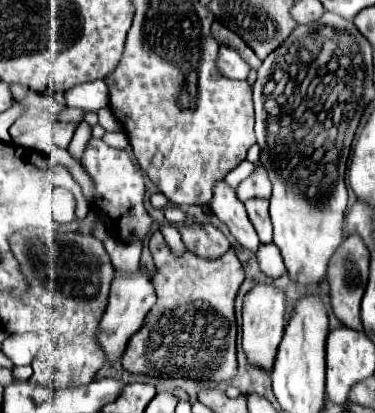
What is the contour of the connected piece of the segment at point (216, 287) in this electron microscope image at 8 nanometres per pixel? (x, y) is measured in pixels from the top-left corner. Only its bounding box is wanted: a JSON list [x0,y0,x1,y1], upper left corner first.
[120,232,244,384]

